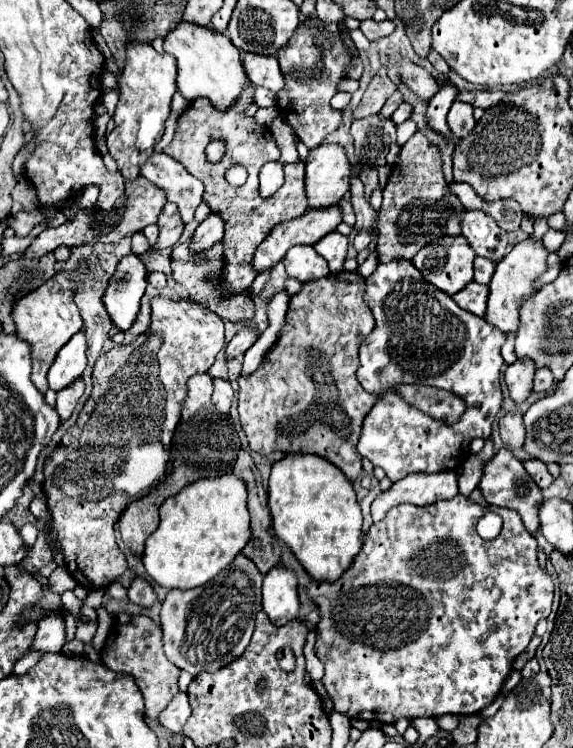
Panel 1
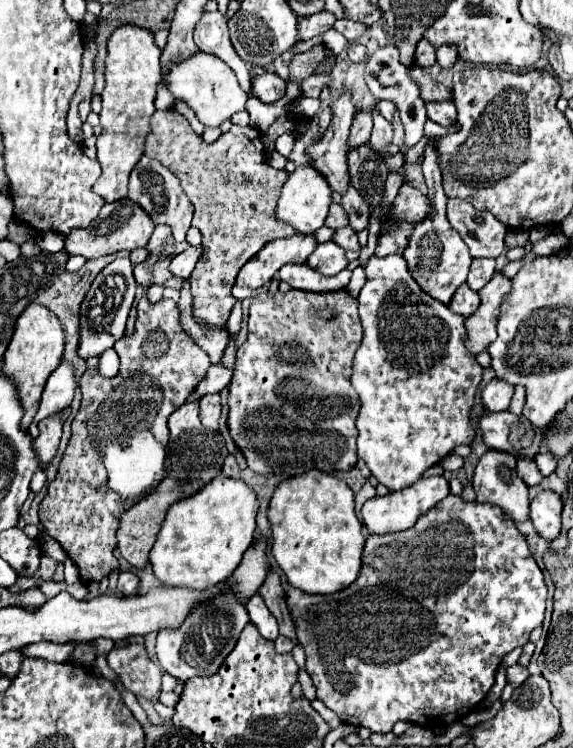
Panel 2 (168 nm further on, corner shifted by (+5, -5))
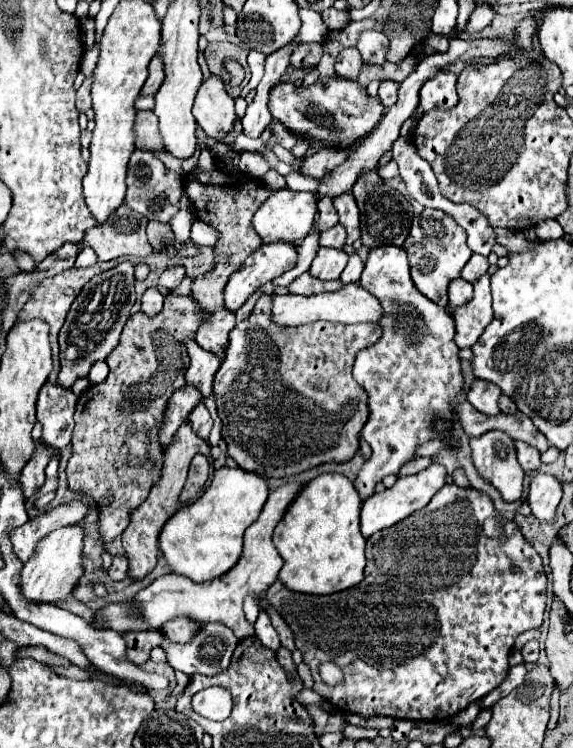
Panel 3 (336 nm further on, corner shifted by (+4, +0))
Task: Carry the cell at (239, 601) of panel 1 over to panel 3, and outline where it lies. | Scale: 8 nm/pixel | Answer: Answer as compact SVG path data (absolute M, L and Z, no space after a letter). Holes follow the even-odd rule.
M205 623L197 629L197 633L193 635L193 639L189 643L175 643L167 635L163 635L161 649L167 653L167 663L173 669L177 669L185 675L195 675L195 673L217 675L223 669L227 669L237 643L239 643L239 639L231 633L231 629L227 629L227 625L223 625L223 623Z

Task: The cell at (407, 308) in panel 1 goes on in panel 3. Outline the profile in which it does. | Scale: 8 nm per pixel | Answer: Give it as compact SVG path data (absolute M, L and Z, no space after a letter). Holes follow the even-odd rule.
M395 245L371 249L359 285L377 297L383 307L379 319L383 335L375 345L359 351L353 365L353 379L363 385L369 397L369 419L361 439L373 449L371 459L363 463L357 475L355 487L361 497L369 497L385 475L399 475L399 469L417 457L417 445L443 437L435 423L453 423L453 405L463 391L463 371L451 311L435 305L415 287L405 249Z

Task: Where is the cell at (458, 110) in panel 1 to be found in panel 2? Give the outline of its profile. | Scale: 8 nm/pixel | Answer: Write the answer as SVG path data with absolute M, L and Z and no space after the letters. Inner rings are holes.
M442 100L442 102L430 102L426 104L428 118L440 126L450 126L456 122L456 108L452 100Z

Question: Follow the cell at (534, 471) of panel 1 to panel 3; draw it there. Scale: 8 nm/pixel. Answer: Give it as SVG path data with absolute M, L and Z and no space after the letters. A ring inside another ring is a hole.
M521 441L515 443L517 445L517 459L519 459L519 465L523 467L525 473L531 473L531 471L537 471L541 461L539 461L539 451L537 449L531 449L531 445L523 445Z

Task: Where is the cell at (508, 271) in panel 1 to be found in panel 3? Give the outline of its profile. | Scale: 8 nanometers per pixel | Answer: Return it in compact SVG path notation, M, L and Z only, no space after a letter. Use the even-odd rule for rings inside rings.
M483 275L479 281L475 281L475 293L473 299L467 305L461 305L453 311L455 317L455 343L463 347L473 347L479 335L485 331L485 327L493 321L493 309L491 309L491 275Z

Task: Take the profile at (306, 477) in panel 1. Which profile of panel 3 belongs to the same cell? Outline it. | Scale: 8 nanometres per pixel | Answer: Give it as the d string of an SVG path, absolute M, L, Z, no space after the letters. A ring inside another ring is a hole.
M323 473L303 485L273 533L273 545L285 561L279 579L291 591L311 595L329 595L361 583L365 537L359 531L359 511L355 485L341 473Z

